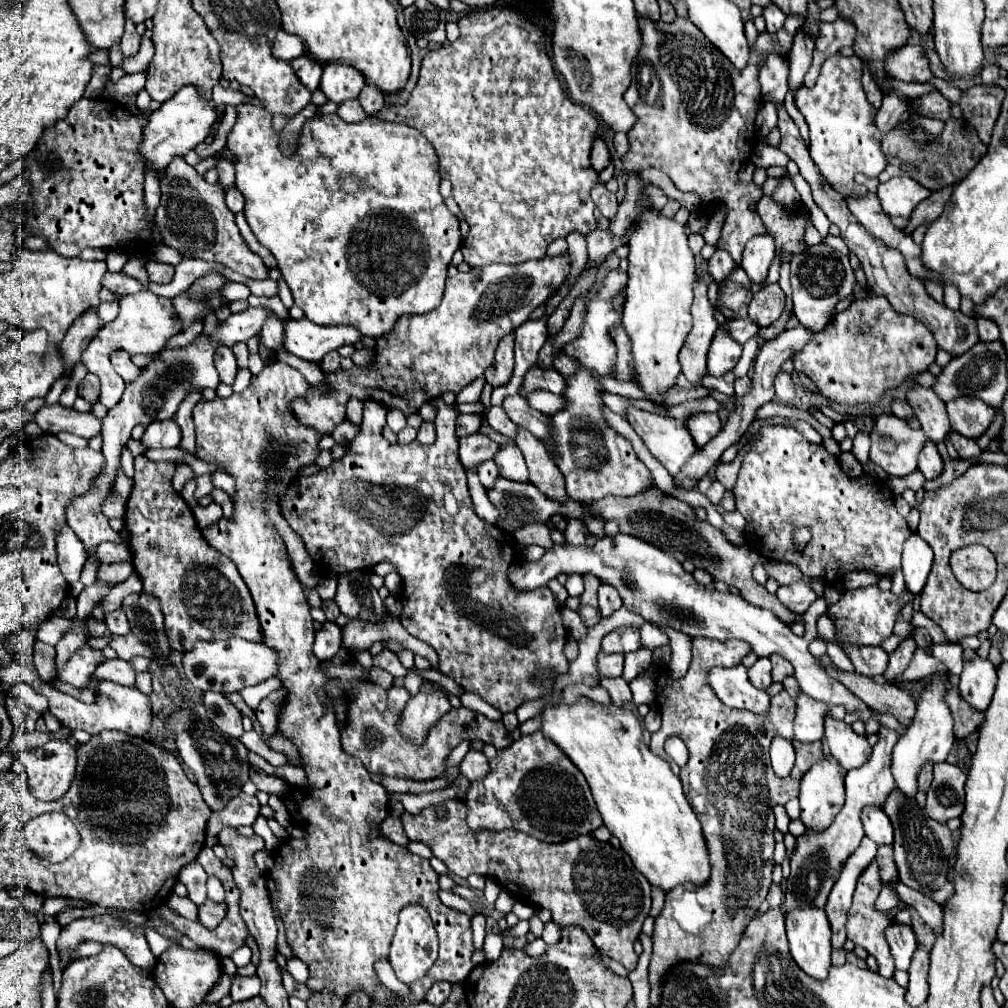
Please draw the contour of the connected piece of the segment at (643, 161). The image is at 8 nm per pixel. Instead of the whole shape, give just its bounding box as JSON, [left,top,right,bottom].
[621,17,777,263]

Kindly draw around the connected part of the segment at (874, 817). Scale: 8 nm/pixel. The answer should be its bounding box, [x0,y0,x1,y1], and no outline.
[863,807,893,845]

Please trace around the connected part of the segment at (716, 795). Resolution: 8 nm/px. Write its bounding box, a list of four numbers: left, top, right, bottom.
[649,637,823,1007]

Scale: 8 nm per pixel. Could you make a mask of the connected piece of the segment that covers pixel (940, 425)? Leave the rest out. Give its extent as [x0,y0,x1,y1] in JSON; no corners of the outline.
[907,387,951,443]

